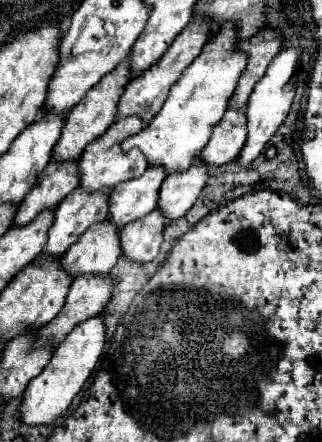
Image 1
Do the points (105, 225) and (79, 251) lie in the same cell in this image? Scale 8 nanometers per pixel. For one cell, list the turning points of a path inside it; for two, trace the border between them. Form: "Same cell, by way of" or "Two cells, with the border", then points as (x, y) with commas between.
Same cell, by way of (85, 242)

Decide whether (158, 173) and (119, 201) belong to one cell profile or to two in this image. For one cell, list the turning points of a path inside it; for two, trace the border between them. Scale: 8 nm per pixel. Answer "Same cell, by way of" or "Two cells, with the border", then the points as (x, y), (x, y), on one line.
Same cell, by way of (145, 179)

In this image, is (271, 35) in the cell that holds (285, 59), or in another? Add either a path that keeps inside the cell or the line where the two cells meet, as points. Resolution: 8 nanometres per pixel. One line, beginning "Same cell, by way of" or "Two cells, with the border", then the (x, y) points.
Two cells, with the border (245, 110), (250, 94), (254, 89), (254, 84), (264, 76), (266, 68), (274, 59), (274, 56), (283, 48)

